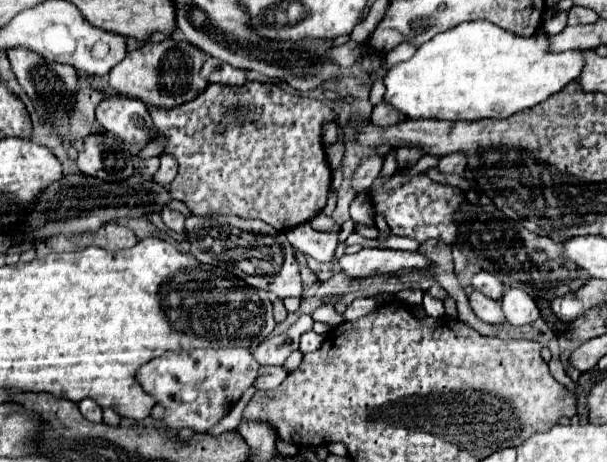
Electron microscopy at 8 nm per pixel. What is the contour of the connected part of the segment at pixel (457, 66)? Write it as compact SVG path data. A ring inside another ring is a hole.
M487 21L461 23L421 45L409 61L389 69L385 101L409 119L507 119L559 93L581 75L583 51L553 53L549 45L545 33L523 37Z

